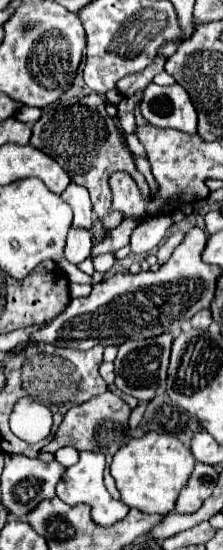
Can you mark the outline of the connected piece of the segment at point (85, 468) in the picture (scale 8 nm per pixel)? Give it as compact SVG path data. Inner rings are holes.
M80 452L80 460L78 464L70 466L66 472L64 472L64 478L58 482L56 486L56 494L62 502L70 504L70 506L78 506L78 504L88 504L92 508L92 520L102 526L102 528L110 528L114 526L116 522L124 520L126 514L128 514L128 506L120 500L114 500L106 486L104 486L104 454L102 452Z

